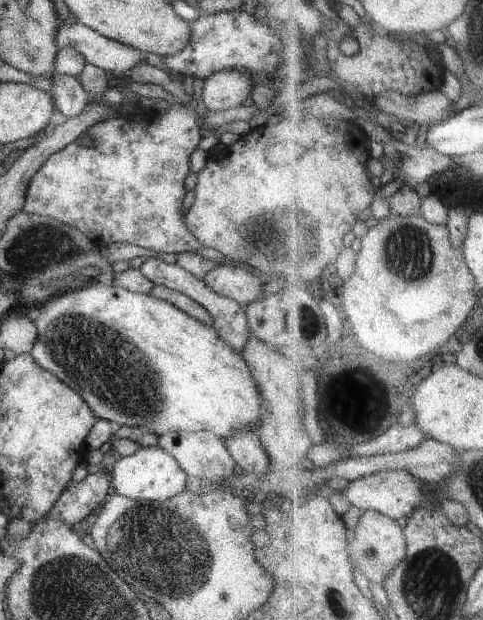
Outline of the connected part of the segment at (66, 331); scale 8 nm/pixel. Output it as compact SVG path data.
M95 280L89 285L85 285L84 288L62 291L57 294L58 296L52 296L46 303L31 307L31 310L34 309L34 312L38 310L40 314L34 314L35 319L31 316L32 322L34 321L35 323L37 337L29 353L36 361L36 364L51 372L58 380L64 382L67 387L77 392L80 398L90 407L95 418L106 419L107 421L112 421L119 425L128 425L129 427L146 427L158 437L166 435L167 432L195 433L212 431L223 442L232 434L244 434L244 432L248 432L253 427L256 429L256 424L259 424L259 418L261 417L261 405L263 404L259 388L256 388L250 369L242 355L237 353L229 344L226 344L216 334L214 327L201 323L168 301L154 298L150 293L133 293L114 285L106 286Z

